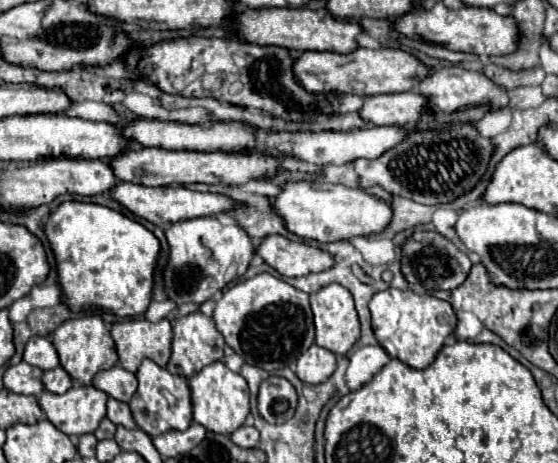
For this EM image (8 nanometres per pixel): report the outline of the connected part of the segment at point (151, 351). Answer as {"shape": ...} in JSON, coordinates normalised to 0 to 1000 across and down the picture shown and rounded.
{"shape":[[[228,689],[199,706],[199,728],[210,749],[220,797],[242,806],[256,775],[271,775],[296,793],[306,767],[306,698],[292,689],[271,698],[260,689]]]}

